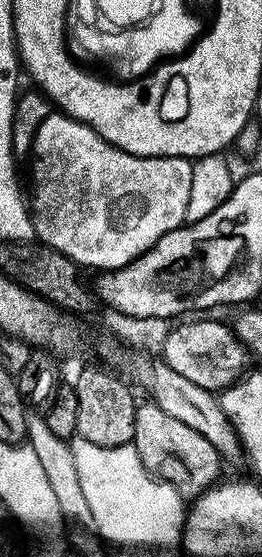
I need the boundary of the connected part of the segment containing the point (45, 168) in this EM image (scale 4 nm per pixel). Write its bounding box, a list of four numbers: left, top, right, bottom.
[30,113,193,270]

